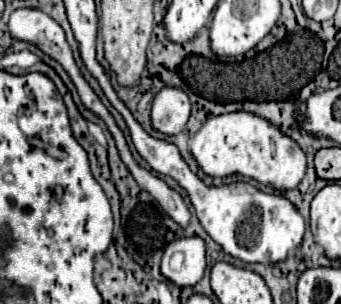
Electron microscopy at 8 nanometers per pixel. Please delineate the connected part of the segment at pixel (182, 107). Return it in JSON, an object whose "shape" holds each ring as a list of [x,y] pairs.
{"shape":[[[164,86],[152,104],[152,126],[166,136],[178,134],[186,128],[190,118],[190,100],[182,88]]]}

